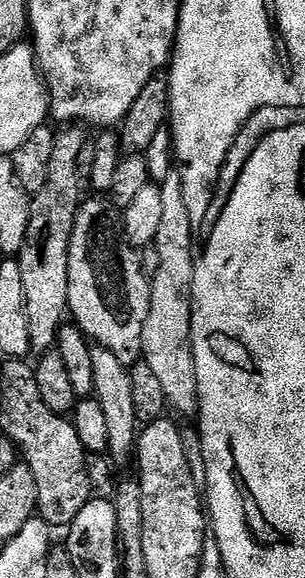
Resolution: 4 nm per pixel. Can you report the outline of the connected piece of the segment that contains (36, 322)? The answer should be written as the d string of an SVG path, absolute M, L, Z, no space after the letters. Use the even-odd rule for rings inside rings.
M79 124L68 125L56 133L53 153L49 159L49 176L41 192L31 198L29 232L25 232L25 244L17 261L21 268L21 284L25 288L25 320L29 326L29 344L33 348L54 347L59 341L59 328L64 325L69 314L69 236L73 234L75 217L81 208L81 179L77 159L81 156L81 148L88 145L86 133L88 131Z

